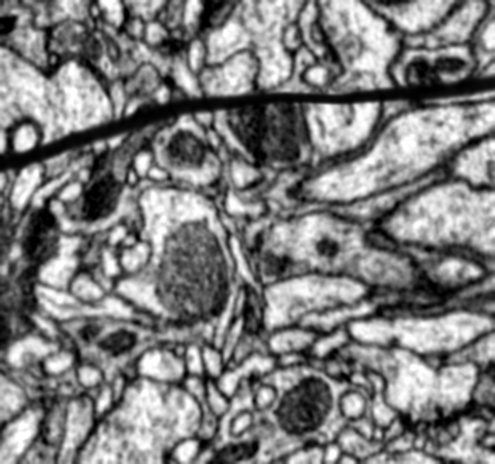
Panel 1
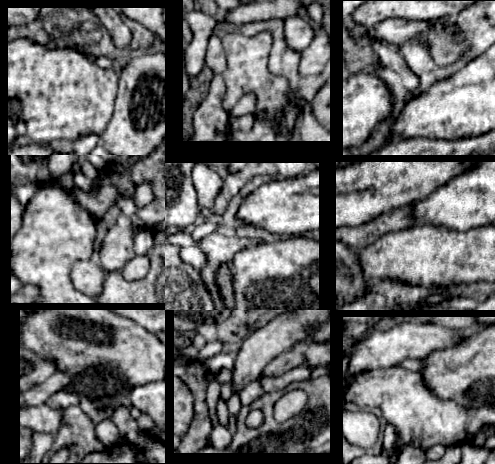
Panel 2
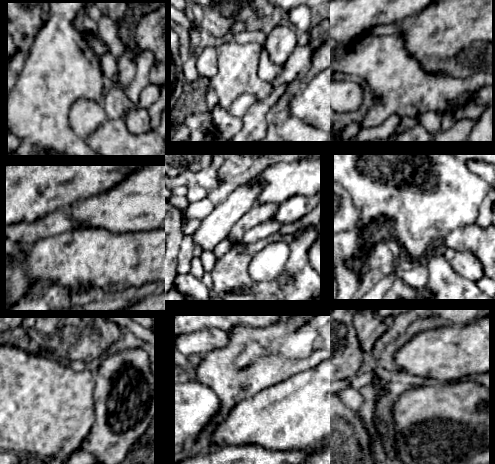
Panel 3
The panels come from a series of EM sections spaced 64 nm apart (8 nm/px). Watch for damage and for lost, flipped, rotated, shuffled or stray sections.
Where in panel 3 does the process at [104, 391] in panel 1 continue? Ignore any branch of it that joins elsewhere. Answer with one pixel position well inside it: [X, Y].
[418, 277]

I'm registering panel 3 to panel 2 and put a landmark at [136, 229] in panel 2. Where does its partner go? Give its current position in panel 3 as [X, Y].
[142, 84]

